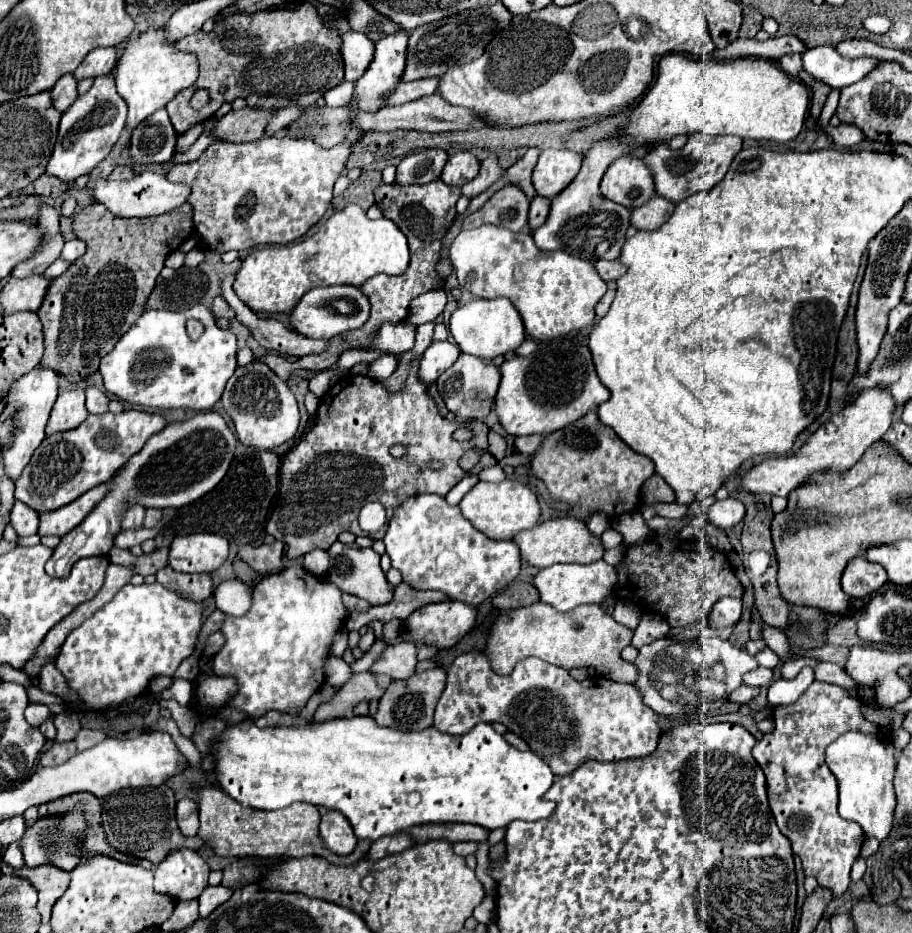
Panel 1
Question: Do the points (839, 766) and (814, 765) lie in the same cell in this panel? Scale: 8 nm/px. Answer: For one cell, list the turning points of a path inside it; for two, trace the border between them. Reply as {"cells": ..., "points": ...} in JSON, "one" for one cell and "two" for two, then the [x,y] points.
{"cells":"two","points":[[838,806],[839,786],[837,785],[836,777],[830,772],[828,765],[825,763],[825,751],[842,734],[849,731],[857,731]]}

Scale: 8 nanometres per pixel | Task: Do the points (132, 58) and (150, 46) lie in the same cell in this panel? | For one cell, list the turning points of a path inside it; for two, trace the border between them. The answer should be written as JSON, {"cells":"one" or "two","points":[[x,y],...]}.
{"cells":"one","points":[[141,53]]}

